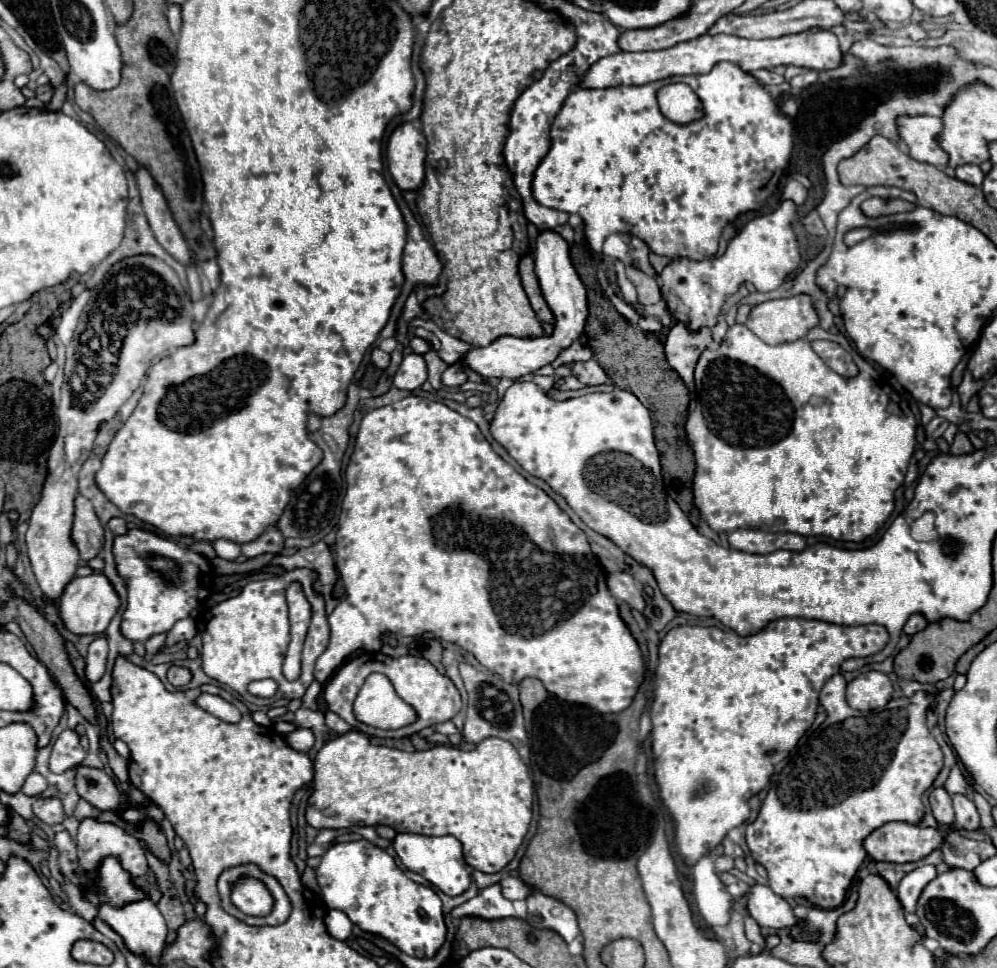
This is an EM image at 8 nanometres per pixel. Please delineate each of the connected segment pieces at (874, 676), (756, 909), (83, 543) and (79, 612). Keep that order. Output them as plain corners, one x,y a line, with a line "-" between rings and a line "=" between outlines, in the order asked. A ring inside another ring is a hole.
866,671
846,687
846,701
852,709
884,709
892,697
892,681
880,671
=
754,885
746,895
746,907
760,927
790,929
792,933
800,931
800,921
790,903
776,895
768,885
=
82,495
76,497
72,541
76,543
82,561
90,561
92,557
96,557
102,549
102,543
104,543
104,531
102,531
102,525
94,513
92,501
=
94,573
88,577
76,577
66,585
66,589
62,591
62,595
58,599
58,617
62,619
64,627
70,633
96,635
108,627
108,623
114,617
114,613
118,611
118,607
120,607
120,599
116,595
116,591
112,589
110,581
102,573

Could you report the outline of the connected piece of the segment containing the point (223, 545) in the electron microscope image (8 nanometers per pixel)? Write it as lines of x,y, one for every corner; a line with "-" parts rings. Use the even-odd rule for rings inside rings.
216,539
216,541
212,541
212,547
214,547
214,551
216,551
218,557
228,559
228,561
238,559
238,555
240,555
240,545
232,543
228,539

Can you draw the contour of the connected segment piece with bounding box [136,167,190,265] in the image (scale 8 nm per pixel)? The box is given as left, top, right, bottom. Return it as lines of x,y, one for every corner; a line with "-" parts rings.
138,167
136,171
136,183
140,189
140,197
142,197
142,207
146,213
146,219
150,223
150,229
156,237
156,241
180,263
188,265
190,263
190,253
188,253
188,245
182,237
180,227
176,225
168,203
162,195
162,191
158,191
158,183
152,179
152,175
148,173
146,167

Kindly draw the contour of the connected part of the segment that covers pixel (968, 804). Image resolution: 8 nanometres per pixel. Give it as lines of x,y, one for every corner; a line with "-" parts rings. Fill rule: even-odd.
952,795
952,806
955,813
955,823
972,831
980,825
980,815
976,811
974,801
968,795

